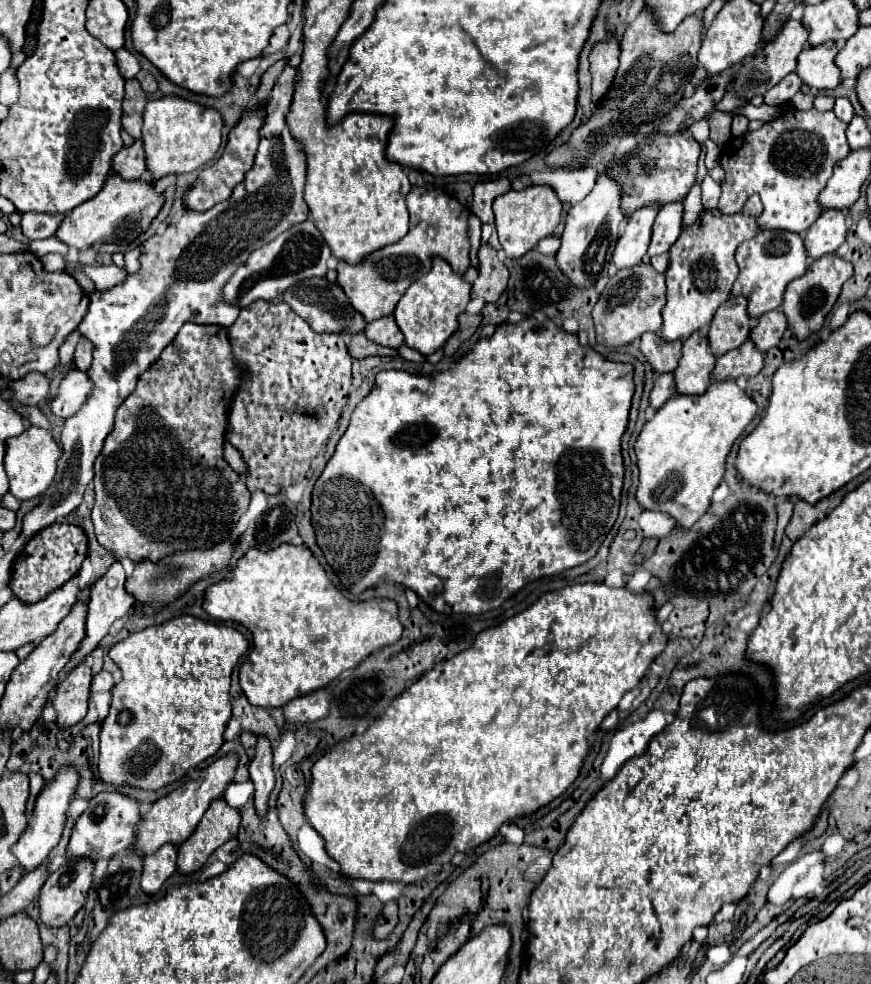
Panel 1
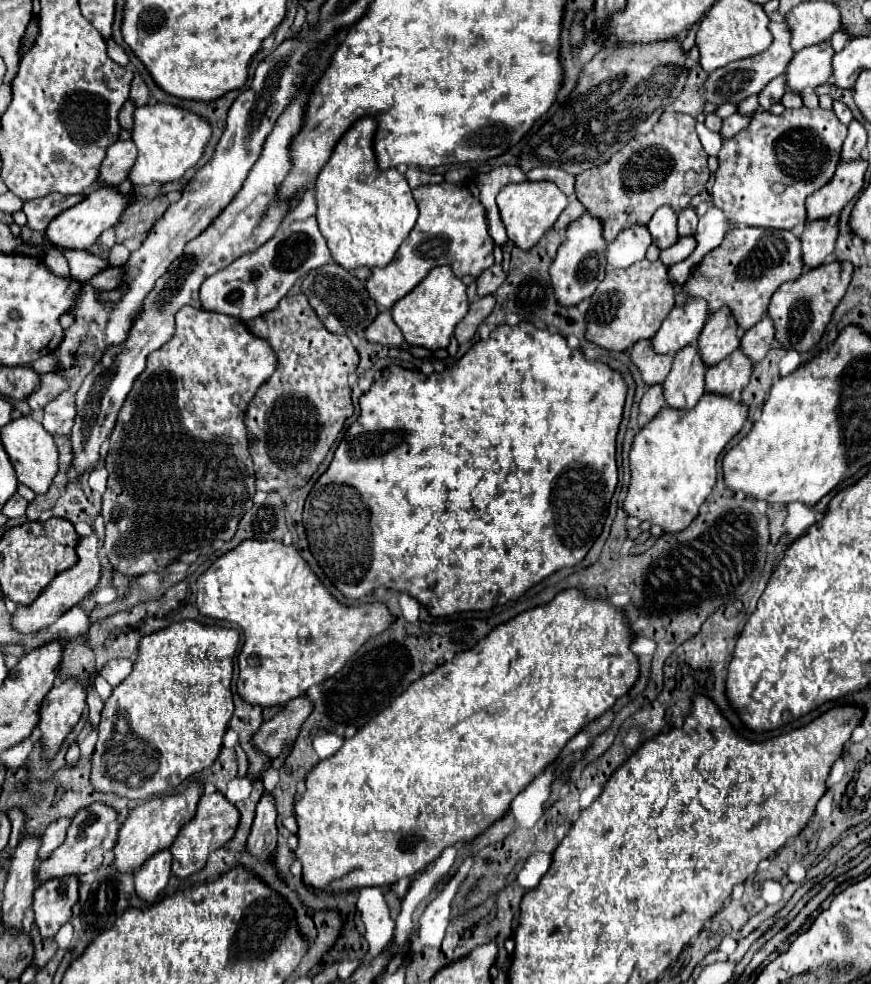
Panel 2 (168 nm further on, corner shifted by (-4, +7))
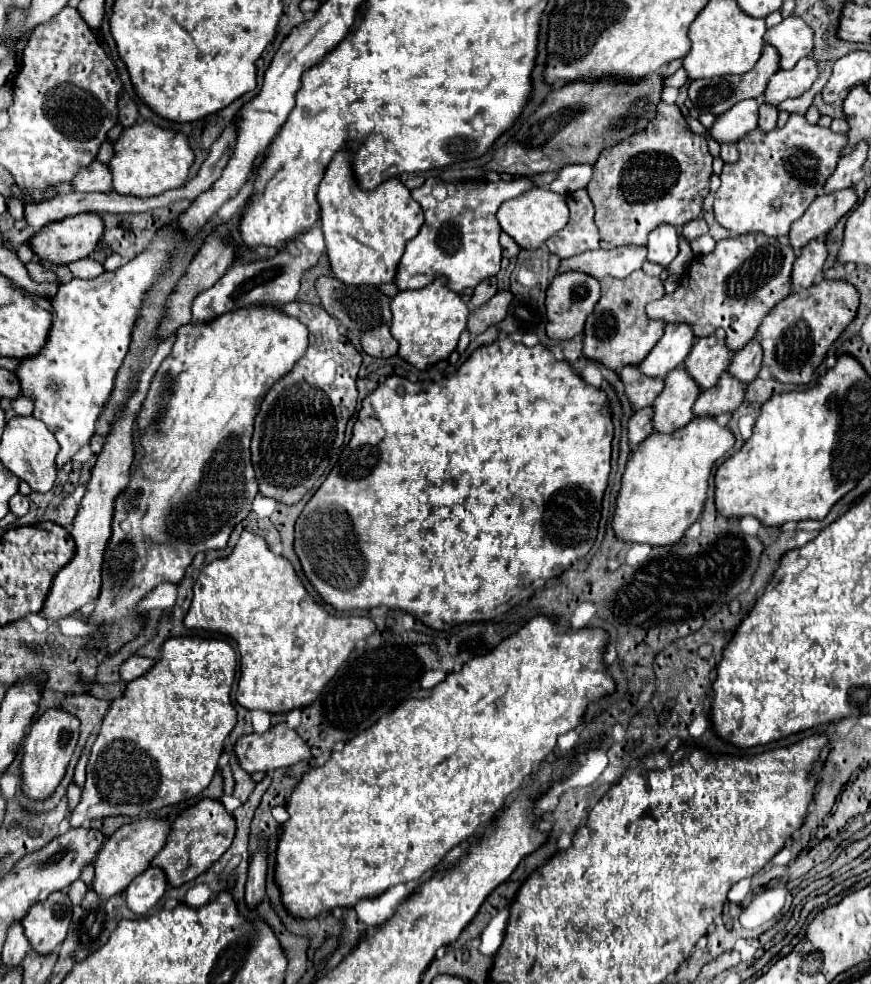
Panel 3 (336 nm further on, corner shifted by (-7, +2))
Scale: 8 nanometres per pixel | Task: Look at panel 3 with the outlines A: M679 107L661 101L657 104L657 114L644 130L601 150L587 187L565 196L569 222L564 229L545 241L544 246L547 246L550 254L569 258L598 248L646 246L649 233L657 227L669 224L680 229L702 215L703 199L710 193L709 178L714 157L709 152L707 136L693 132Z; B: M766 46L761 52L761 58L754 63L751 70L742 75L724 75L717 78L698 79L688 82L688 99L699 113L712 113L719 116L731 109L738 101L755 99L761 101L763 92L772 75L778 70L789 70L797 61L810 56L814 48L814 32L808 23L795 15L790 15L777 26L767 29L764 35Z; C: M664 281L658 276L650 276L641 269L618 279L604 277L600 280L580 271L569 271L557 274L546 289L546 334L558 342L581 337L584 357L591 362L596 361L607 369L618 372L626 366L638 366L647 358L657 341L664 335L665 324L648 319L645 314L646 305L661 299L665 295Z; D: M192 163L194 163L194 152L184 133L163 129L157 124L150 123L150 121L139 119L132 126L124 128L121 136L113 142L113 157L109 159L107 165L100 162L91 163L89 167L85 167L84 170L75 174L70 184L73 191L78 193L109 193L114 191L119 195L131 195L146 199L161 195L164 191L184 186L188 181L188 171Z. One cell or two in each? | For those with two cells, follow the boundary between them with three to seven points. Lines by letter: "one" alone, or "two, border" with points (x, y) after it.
A: two, border (586, 188), (585, 190), (593, 206), (593, 219), (597, 227), (600, 247)
B: two, border (766, 46), (770, 45), (778, 55), (778, 67), (780, 69)
C: two, border (599, 280), (600, 291), (598, 301), (585, 319), (584, 333), (581, 337)
D: two, border (106, 165), (111, 176), (112, 190)

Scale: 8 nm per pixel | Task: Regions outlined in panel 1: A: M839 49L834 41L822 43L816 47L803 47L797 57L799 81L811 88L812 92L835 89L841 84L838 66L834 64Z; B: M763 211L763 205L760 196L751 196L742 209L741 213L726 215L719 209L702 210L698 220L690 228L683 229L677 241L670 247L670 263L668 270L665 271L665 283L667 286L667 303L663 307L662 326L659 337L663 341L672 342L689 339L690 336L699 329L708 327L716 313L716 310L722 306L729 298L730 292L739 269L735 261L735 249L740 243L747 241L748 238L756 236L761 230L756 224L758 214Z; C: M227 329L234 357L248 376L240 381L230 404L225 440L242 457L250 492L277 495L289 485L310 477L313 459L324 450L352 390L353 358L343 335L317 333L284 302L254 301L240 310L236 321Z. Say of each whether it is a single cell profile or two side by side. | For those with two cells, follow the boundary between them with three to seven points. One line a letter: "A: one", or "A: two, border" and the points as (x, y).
A: one
B: one
C: one

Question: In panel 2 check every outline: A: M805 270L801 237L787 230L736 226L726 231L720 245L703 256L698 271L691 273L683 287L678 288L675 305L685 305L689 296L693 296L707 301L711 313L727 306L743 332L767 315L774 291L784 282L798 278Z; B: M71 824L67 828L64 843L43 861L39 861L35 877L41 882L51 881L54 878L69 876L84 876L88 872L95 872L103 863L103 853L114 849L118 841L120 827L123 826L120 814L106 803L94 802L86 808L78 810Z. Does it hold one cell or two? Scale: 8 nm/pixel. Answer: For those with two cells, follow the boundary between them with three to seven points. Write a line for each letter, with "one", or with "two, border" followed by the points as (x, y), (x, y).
A: one
B: one

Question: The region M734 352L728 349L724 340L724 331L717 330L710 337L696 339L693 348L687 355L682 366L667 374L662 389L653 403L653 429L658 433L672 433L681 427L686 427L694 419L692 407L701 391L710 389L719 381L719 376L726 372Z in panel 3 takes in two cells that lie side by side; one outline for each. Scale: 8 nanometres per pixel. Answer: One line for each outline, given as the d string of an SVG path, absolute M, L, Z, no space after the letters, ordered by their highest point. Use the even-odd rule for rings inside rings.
M717 330L710 337L695 340L682 367L697 383L699 389L706 391L719 381L723 372L726 372L733 354L725 343L724 331Z
M684 367L667 374L662 389L653 403L653 429L658 433L672 433L686 427L694 419L692 407L701 389Z

